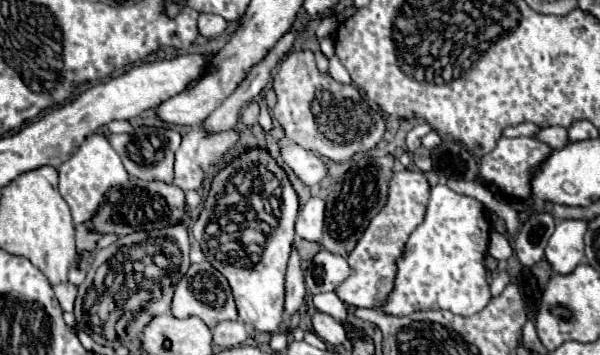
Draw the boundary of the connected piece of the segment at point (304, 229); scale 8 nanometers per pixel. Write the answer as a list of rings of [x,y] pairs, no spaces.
[[[310,198],[296,220],[296,234],[310,242],[320,242],[324,232],[324,200]]]

